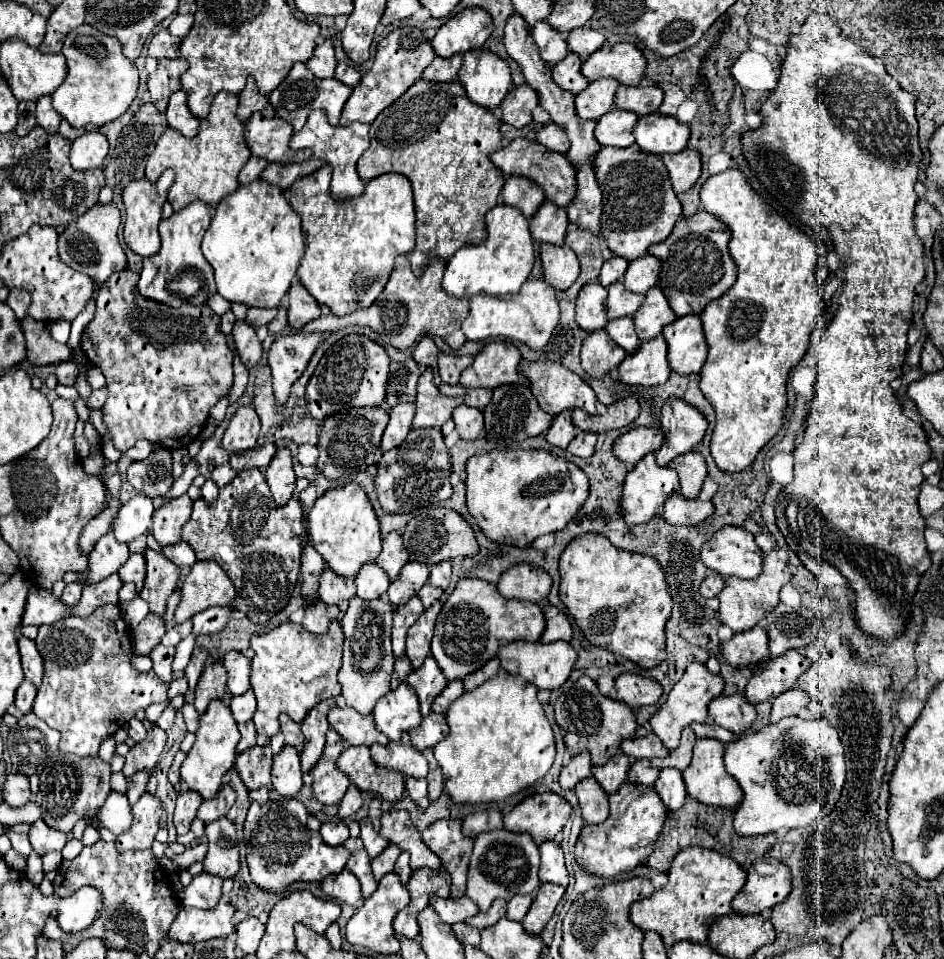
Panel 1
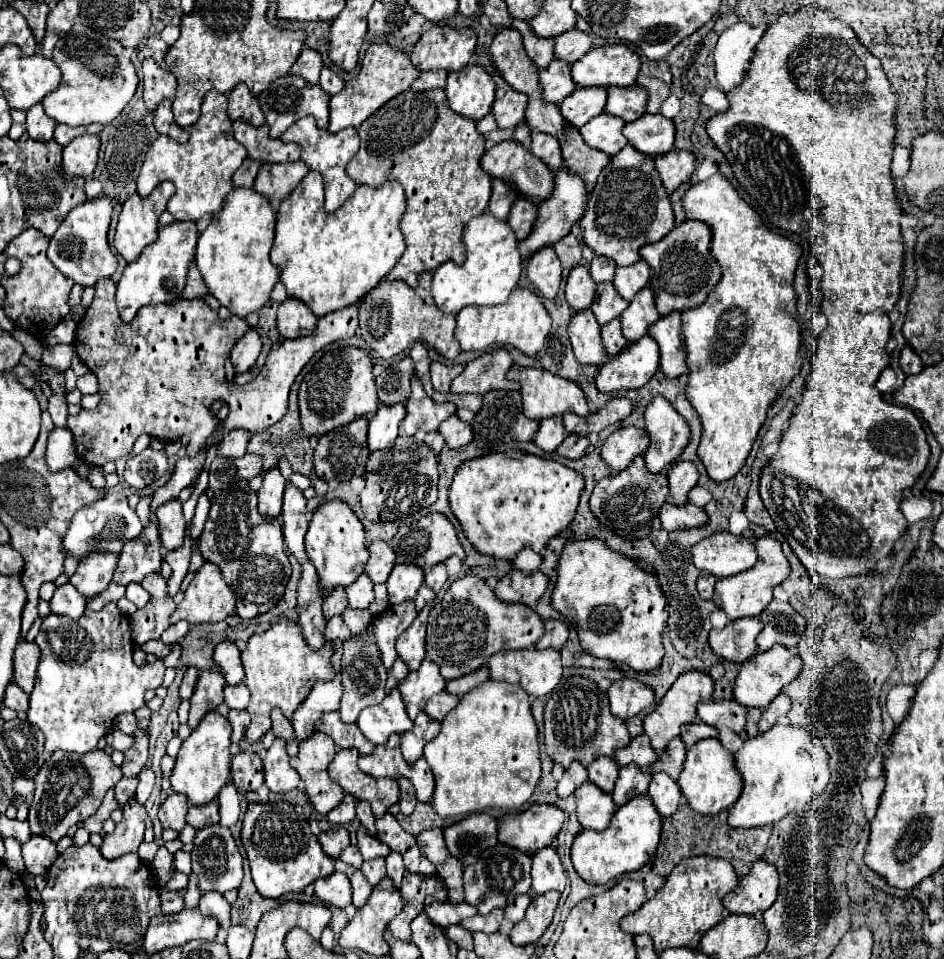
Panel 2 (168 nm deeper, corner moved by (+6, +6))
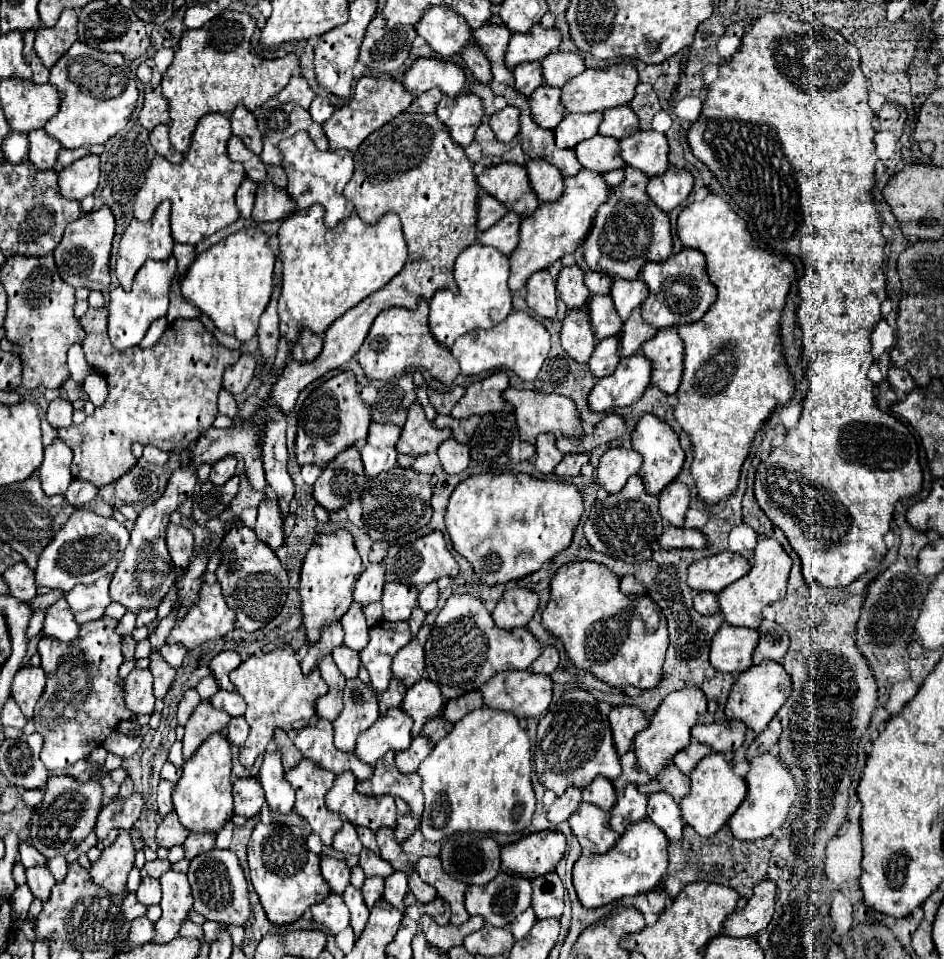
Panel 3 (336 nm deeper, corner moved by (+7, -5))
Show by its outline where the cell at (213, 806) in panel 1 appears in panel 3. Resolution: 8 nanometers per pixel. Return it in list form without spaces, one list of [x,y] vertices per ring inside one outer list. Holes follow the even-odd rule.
[[[189,833],[183,847],[185,847],[185,859],[193,859],[195,855],[215,847],[215,833]]]

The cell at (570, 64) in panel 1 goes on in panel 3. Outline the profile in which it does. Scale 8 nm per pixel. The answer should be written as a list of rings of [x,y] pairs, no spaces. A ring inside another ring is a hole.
[[[541,85],[533,95],[531,95],[531,111],[533,119],[537,125],[545,129],[555,129],[557,123],[565,115],[565,107],[561,103],[561,89]]]

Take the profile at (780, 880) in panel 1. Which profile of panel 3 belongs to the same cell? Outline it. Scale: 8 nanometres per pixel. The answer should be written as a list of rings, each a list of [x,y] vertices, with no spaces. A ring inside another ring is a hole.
[[[763,879],[755,889],[753,897],[745,901],[741,909],[735,909],[723,923],[723,933],[731,937],[753,937],[759,931],[763,931],[771,917],[775,907],[775,883],[769,879]]]

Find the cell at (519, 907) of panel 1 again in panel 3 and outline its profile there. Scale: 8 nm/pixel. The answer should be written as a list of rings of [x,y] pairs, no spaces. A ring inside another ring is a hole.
[[[531,907],[525,909],[523,913],[519,913],[519,915],[515,917],[515,921],[511,923],[511,933],[513,933],[513,937],[515,937],[515,939],[523,939],[523,937],[531,931],[535,919],[537,919],[537,917],[535,917],[535,913],[531,911]]]

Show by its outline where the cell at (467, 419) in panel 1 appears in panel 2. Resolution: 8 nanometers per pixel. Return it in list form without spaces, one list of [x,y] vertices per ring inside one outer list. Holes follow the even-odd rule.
[[[456,414],[450,416],[448,420],[444,420],[438,428],[440,436],[444,438],[446,446],[452,448],[452,450],[458,450],[458,448],[464,448],[470,440],[472,440],[472,428],[470,424],[462,422]]]

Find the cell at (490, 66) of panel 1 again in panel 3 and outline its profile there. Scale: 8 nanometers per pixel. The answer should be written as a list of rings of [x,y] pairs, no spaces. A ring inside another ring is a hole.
[[[463,93],[459,97],[443,97],[437,107],[437,117],[447,125],[451,137],[461,147],[467,147],[475,139],[475,131],[481,125],[485,107],[481,97]]]

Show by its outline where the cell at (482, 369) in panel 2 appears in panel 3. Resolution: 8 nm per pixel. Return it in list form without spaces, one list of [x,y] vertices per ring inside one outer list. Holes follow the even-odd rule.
[[[505,371],[493,373],[483,381],[475,381],[467,387],[465,395],[453,407],[451,415],[455,419],[465,419],[471,415],[485,415],[491,411],[511,411],[513,407],[503,399],[503,391],[509,385]]]

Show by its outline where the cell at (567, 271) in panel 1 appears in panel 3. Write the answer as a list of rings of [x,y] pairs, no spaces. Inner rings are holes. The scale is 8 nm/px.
[[[547,269],[537,271],[525,285],[527,305],[541,317],[555,317],[557,313],[557,287]]]

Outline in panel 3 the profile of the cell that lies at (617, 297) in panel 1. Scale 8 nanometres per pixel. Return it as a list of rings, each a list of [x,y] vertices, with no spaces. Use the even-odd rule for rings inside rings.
[[[591,295],[589,297],[589,317],[591,317],[593,333],[599,341],[621,333],[623,321],[619,319],[613,299],[609,295]]]

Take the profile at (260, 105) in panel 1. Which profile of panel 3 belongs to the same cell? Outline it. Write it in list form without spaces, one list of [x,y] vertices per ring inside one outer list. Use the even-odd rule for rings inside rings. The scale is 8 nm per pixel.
[[[239,103],[229,119],[231,119],[233,135],[237,135],[253,153],[261,153],[261,147],[263,147],[261,133],[257,129],[257,121],[255,121],[253,113],[247,111],[247,107],[243,103]]]

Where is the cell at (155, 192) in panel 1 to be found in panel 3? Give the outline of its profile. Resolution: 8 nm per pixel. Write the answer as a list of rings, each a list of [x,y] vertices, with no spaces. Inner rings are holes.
[[[163,201],[153,217],[149,221],[139,221],[139,219],[131,219],[131,223],[127,225],[121,243],[119,243],[119,251],[117,251],[117,263],[115,263],[115,275],[121,283],[123,289],[131,289],[131,281],[135,277],[135,273],[139,271],[139,267],[147,261],[147,259],[155,259],[155,261],[165,261],[171,251],[173,251],[173,237],[171,237],[171,229],[169,229],[169,211],[171,211],[171,203]]]

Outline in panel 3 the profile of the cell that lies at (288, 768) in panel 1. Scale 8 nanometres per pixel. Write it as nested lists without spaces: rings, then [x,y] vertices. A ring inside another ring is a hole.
[[[279,751],[265,753],[265,759],[263,759],[263,765],[259,771],[259,781],[265,789],[265,799],[273,811],[289,813],[293,809],[295,791],[293,791],[291,783],[287,783],[287,779],[285,779]]]

